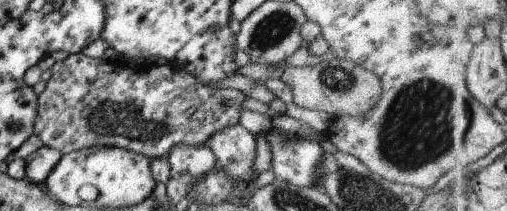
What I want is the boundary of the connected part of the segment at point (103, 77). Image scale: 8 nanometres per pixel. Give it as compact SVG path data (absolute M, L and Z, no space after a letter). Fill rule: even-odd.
M80 52L68 54L63 60L55 61L51 66L50 78L47 80L44 90L37 95L37 118L33 123L33 133L40 137L43 145L57 149L61 155L76 151L82 148L99 148L99 147L117 147L127 149L128 151L143 155L149 160L154 158L166 157L171 148L176 146L204 146L207 139L217 131L225 127L238 124L239 113L241 112L240 105L245 95L240 90L232 88L211 88L206 84L201 84L198 79L194 79L188 75L182 67L169 65L144 65L137 63L124 63L118 59L101 60L100 58L89 58Z

